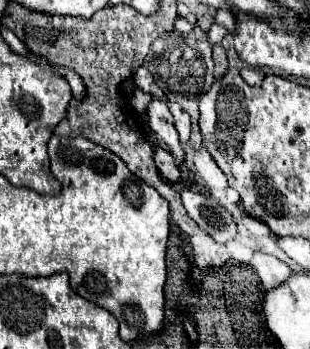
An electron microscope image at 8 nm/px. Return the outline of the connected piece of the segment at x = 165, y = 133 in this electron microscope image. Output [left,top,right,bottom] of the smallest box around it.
[146,98,184,164]

